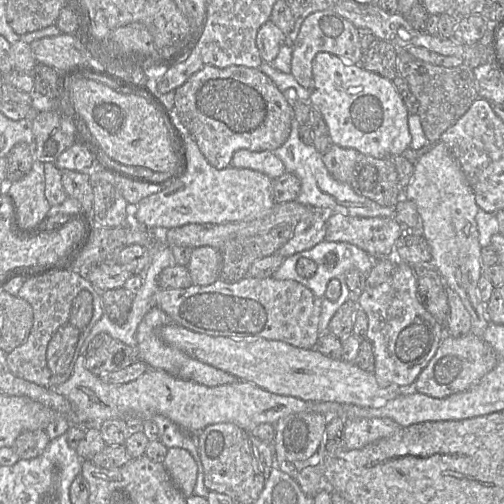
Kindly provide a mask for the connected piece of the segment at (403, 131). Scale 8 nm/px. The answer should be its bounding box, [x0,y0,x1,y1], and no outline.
[309,51,410,158]

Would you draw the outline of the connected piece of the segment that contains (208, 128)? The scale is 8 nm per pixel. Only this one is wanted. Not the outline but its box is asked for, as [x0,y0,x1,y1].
[174,65,294,169]

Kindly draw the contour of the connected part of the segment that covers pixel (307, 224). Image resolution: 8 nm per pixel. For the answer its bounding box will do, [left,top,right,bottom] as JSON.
[276,211,326,257]

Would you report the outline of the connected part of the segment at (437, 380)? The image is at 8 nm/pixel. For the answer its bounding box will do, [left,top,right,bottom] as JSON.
[412,332,499,398]

